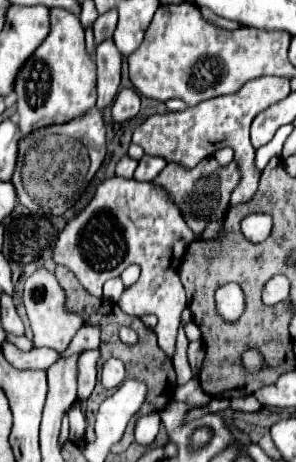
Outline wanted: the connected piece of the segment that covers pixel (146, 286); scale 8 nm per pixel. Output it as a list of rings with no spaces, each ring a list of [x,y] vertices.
[[[112,177],[106,179],[104,183],[98,185],[92,201],[68,221],[64,231],[60,233],[54,249],[52,249],[52,259],[54,263],[66,265],[70,271],[76,273],[78,281],[82,287],[94,295],[102,297],[102,285],[108,279],[118,277],[128,265],[140,265],[140,279],[128,287],[122,297],[120,297],[120,309],[128,315],[142,317],[146,313],[154,313],[158,317],[156,325],[156,335],[158,335],[158,345],[162,351],[166,351],[168,357],[174,355],[174,345],[176,345],[176,333],[180,325],[180,315],[184,311],[184,289],[178,279],[178,269],[182,263],[182,257],[186,249],[196,241],[198,237],[186,227],[178,207],[170,201],[166,191],[160,187],[154,187],[152,183],[140,183],[134,179],[122,179],[122,177]]]

